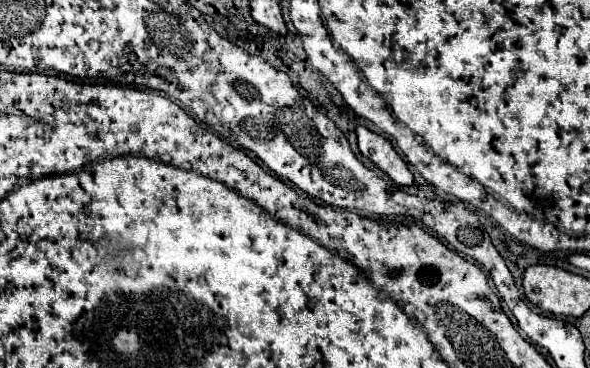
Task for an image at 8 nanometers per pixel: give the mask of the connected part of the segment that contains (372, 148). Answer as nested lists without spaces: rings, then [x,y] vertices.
[[[359,125],[355,129],[357,133],[357,143],[359,143],[359,151],[369,157],[383,173],[387,173],[397,185],[409,187],[413,185],[413,173],[409,171],[409,167],[405,165],[405,161],[395,153],[393,145],[383,137],[377,135],[373,131],[369,131],[367,127]]]

